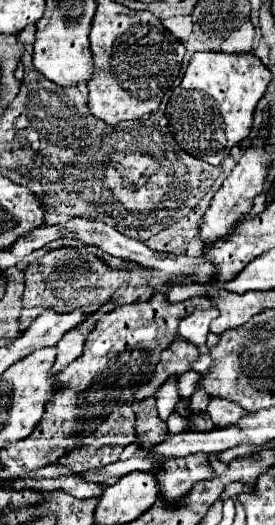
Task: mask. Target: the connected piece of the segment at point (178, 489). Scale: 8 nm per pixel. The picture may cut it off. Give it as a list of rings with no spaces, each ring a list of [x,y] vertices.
[[[189,455],[183,459],[165,459],[165,467],[155,473],[161,497],[167,501],[179,501],[201,479],[211,479],[213,469],[205,455]]]

